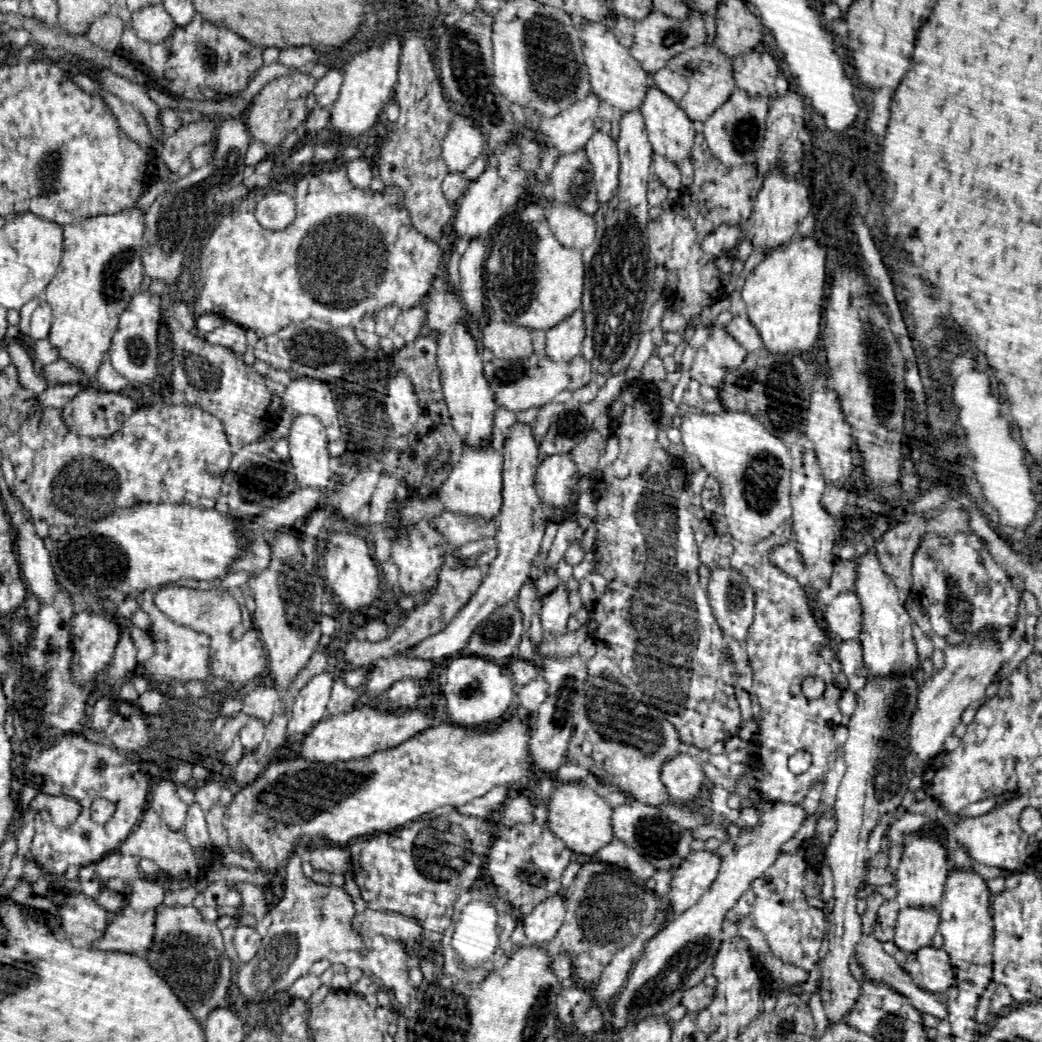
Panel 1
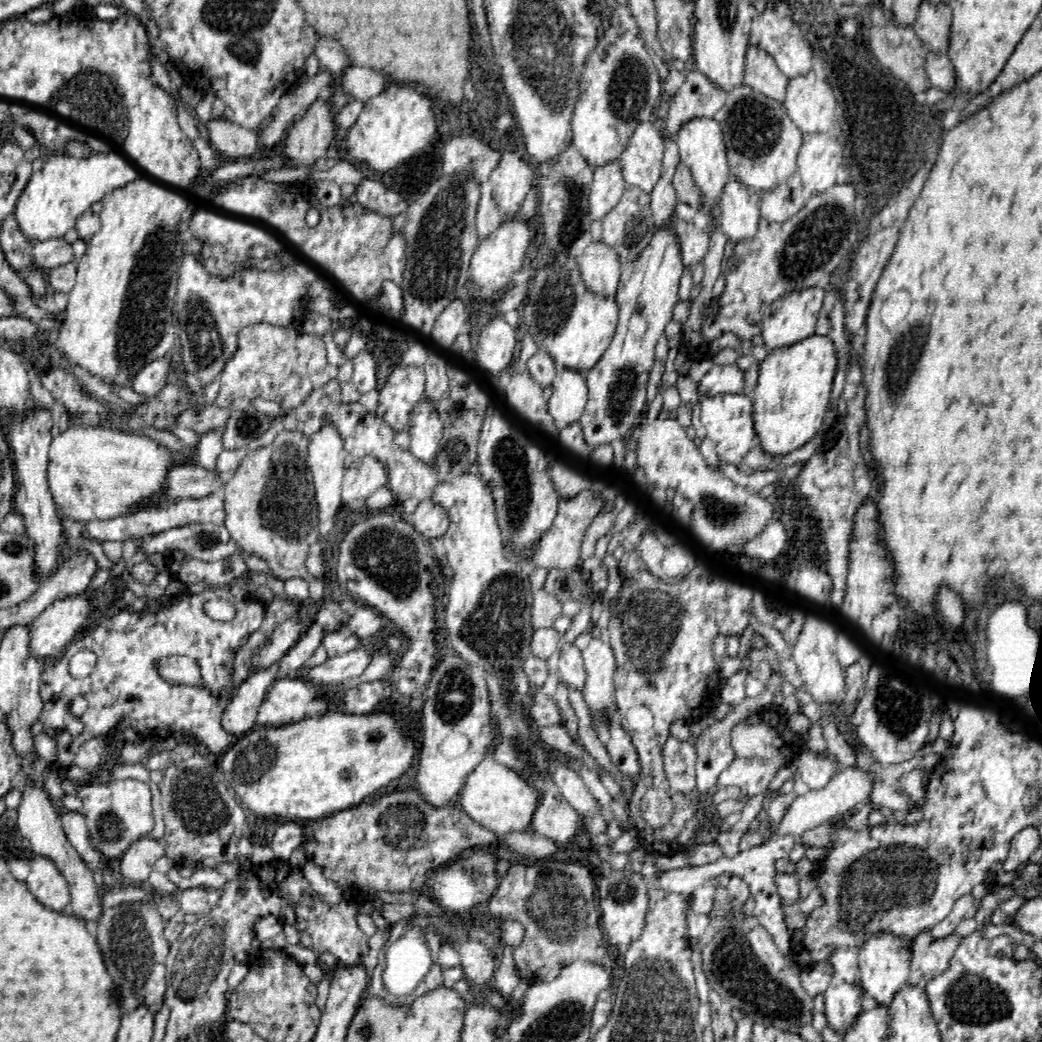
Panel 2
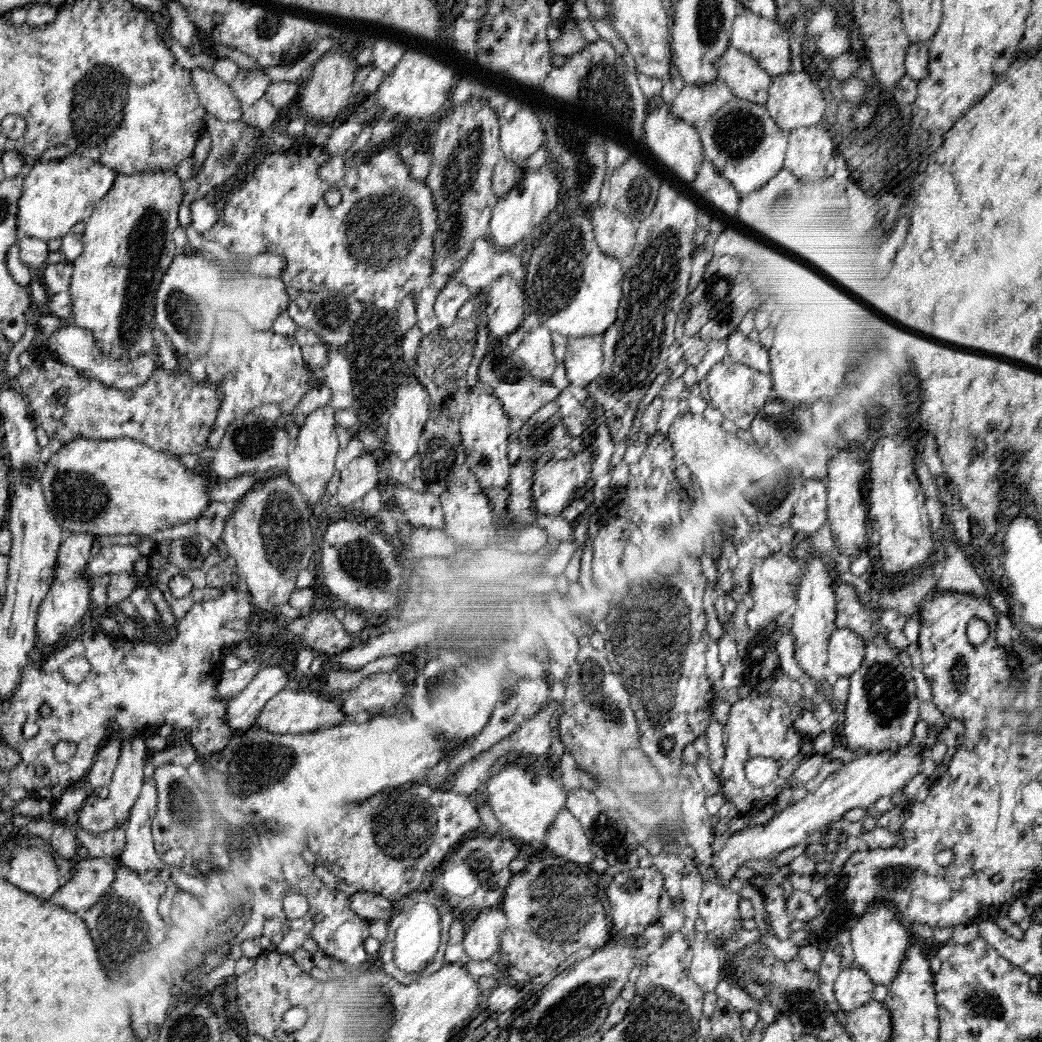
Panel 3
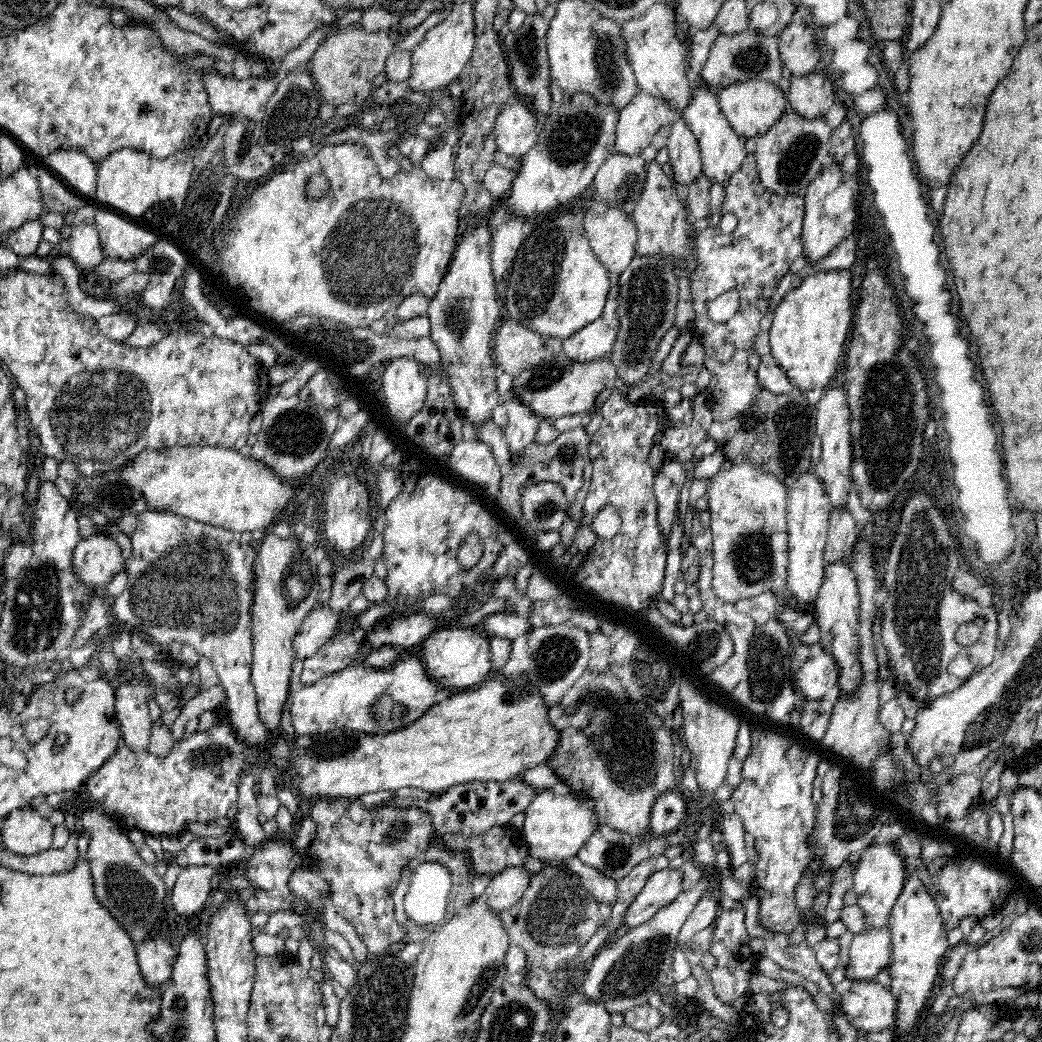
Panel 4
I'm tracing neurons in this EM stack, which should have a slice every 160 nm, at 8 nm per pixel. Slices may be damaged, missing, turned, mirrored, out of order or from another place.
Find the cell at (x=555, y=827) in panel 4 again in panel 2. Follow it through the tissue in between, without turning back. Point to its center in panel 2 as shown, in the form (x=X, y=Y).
(x=498, y=798)

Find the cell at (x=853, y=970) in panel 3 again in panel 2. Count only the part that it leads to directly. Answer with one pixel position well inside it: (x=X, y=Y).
(x=843, y=1001)

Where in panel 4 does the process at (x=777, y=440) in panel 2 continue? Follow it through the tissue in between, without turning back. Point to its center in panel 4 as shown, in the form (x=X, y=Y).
(x=810, y=326)

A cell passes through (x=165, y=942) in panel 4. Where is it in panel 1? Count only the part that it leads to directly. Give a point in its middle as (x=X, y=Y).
(x=224, y=1035)

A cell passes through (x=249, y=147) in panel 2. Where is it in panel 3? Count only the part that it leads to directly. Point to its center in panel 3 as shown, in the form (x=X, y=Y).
(x=217, y=98)

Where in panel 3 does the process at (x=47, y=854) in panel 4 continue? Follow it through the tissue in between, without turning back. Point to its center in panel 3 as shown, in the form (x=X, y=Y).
(x=94, y=876)

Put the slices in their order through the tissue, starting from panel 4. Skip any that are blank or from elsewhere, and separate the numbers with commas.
4, 1, 3, 2

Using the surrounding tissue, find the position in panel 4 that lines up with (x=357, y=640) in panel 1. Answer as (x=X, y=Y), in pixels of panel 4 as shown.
(x=347, y=607)

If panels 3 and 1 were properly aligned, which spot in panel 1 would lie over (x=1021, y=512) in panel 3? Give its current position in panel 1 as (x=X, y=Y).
(x=1003, y=461)

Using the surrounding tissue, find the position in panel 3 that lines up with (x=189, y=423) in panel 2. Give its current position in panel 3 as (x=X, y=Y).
(x=180, y=429)

